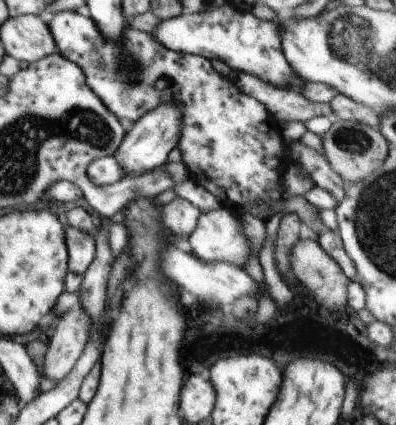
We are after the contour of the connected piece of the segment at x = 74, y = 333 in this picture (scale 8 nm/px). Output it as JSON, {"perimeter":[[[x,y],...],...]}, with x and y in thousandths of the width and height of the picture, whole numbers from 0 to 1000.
{"perimeter":[[[199,713],[189,729],[167,734],[149,751],[109,847],[111,885],[144,901],[159,894],[210,833],[225,791],[230,744]]]}

